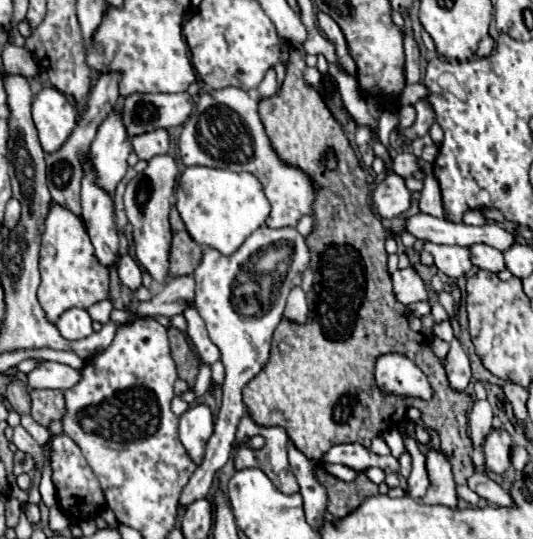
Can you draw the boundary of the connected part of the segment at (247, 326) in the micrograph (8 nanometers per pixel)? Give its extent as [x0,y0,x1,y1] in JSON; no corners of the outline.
[180,225,310,505]

